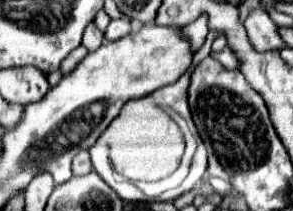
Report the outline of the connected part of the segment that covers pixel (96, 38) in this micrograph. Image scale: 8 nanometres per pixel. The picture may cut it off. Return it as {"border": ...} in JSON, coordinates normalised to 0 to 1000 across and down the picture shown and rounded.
{"border":[[[307,100],[307,118],[300,118],[300,128],[294,128],[294,147],[287,147],[280,213],[287,213],[300,242],[321,242],[321,232],[334,232],[334,223],[348,213],[348,194],[355,194],[348,147],[334,147],[334,137],[328,137],[328,118],[321,118],[321,100]]]}

